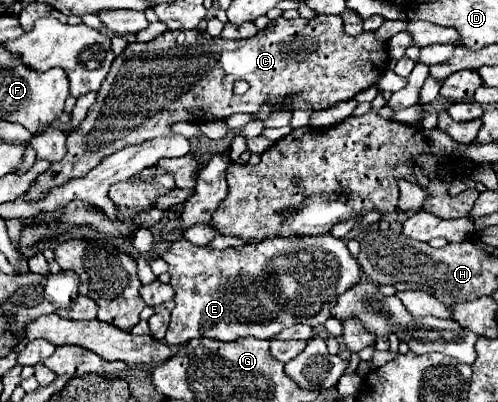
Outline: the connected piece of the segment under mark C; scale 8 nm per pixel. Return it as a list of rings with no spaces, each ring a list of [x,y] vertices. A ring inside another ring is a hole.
[[[280,16],[274,22],[270,22],[265,30],[257,32],[257,36],[253,36],[253,38],[249,38],[249,40],[221,40],[221,38],[211,38],[211,36],[205,34],[205,32],[193,30],[193,32],[165,32],[165,34],[161,34],[159,38],[155,38],[155,40],[151,40],[151,42],[145,42],[145,44],[133,42],[133,44],[129,44],[129,46],[123,50],[121,56],[115,58],[115,62],[113,62],[113,66],[111,66],[107,78],[103,80],[103,84],[101,84],[101,88],[99,88],[99,92],[97,92],[97,100],[95,100],[93,106],[89,108],[85,120],[67,136],[67,154],[65,154],[65,160],[51,164],[51,168],[49,168],[47,172],[39,174],[37,180],[35,180],[35,182],[31,184],[31,188],[29,188],[29,196],[31,196],[31,200],[39,200],[39,198],[43,196],[45,190],[55,188],[55,186],[61,186],[61,184],[67,184],[67,182],[73,180],[73,178],[85,176],[85,174],[87,174],[89,170],[93,170],[105,156],[109,156],[109,154],[113,154],[113,152],[117,152],[117,150],[123,150],[125,146],[141,144],[141,142],[145,142],[145,140],[157,138],[157,136],[169,136],[169,134],[171,134],[171,124],[173,124],[173,122],[195,122],[195,124],[199,124],[199,122],[207,122],[207,120],[213,120],[213,118],[221,118],[221,120],[223,120],[223,118],[227,118],[227,116],[231,116],[231,114],[237,114],[237,112],[259,112],[261,104],[267,102],[267,100],[271,102],[271,106],[287,106],[287,108],[311,106],[311,108],[315,108],[315,110],[325,110],[325,108],[329,108],[329,106],[333,106],[333,104],[351,100],[357,92],[361,92],[361,90],[373,86],[373,84],[377,82],[377,78],[381,76],[381,72],[387,70],[387,60],[389,60],[389,58],[387,58],[387,46],[385,46],[385,42],[377,40],[377,38],[373,36],[373,32],[363,32],[361,36],[355,36],[355,38],[347,36],[345,30],[343,30],[343,20],[341,20],[341,16],[317,16],[315,20],[306,20],[301,17],[288,20]],[[237,80],[245,80],[245,82],[251,84],[251,88],[249,88],[245,94],[241,94],[241,96],[237,96],[237,94],[233,92],[233,82],[237,82]]]

